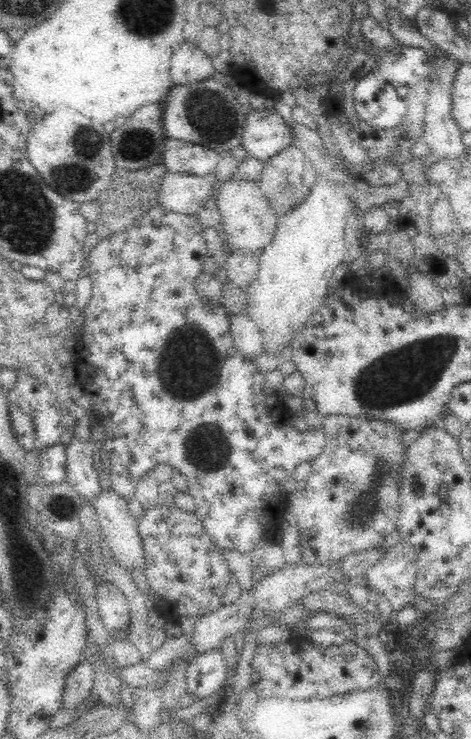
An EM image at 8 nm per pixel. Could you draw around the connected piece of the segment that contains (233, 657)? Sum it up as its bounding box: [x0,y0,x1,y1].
[185,643,241,701]

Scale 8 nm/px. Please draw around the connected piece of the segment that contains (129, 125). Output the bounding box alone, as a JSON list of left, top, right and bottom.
[112,104,167,170]

